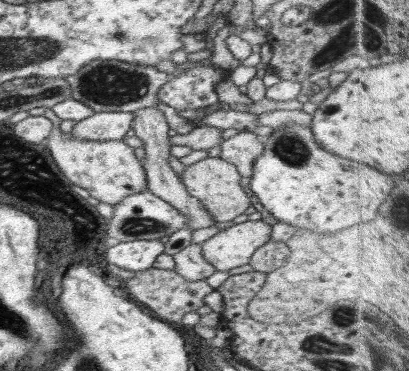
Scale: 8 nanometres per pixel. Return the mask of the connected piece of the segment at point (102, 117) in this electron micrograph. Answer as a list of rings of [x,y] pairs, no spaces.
[[[102,111],[92,114],[74,126],[71,138],[92,141],[119,140],[132,128],[133,112]]]

